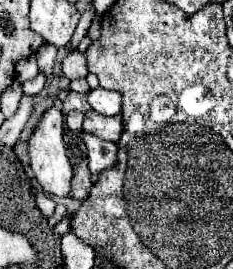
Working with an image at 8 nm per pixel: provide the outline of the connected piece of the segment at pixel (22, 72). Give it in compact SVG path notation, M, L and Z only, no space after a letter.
M30 56L30 58L24 58L16 64L16 80L18 82L26 82L30 78L34 78L38 74L38 64L36 64L36 58Z

